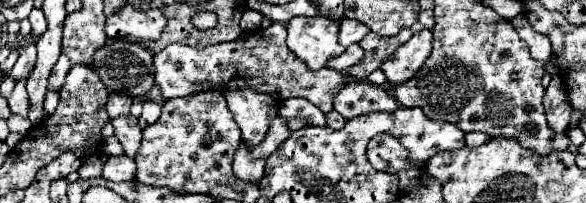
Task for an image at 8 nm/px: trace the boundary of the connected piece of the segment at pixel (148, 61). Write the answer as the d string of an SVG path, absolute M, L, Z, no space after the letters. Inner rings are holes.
M124 39L106 41L106 47L102 47L102 51L98 51L98 55L94 57L94 71L100 75L108 91L120 91L124 95L130 95L132 99L146 95L154 83L152 53L146 47L126 43Z

